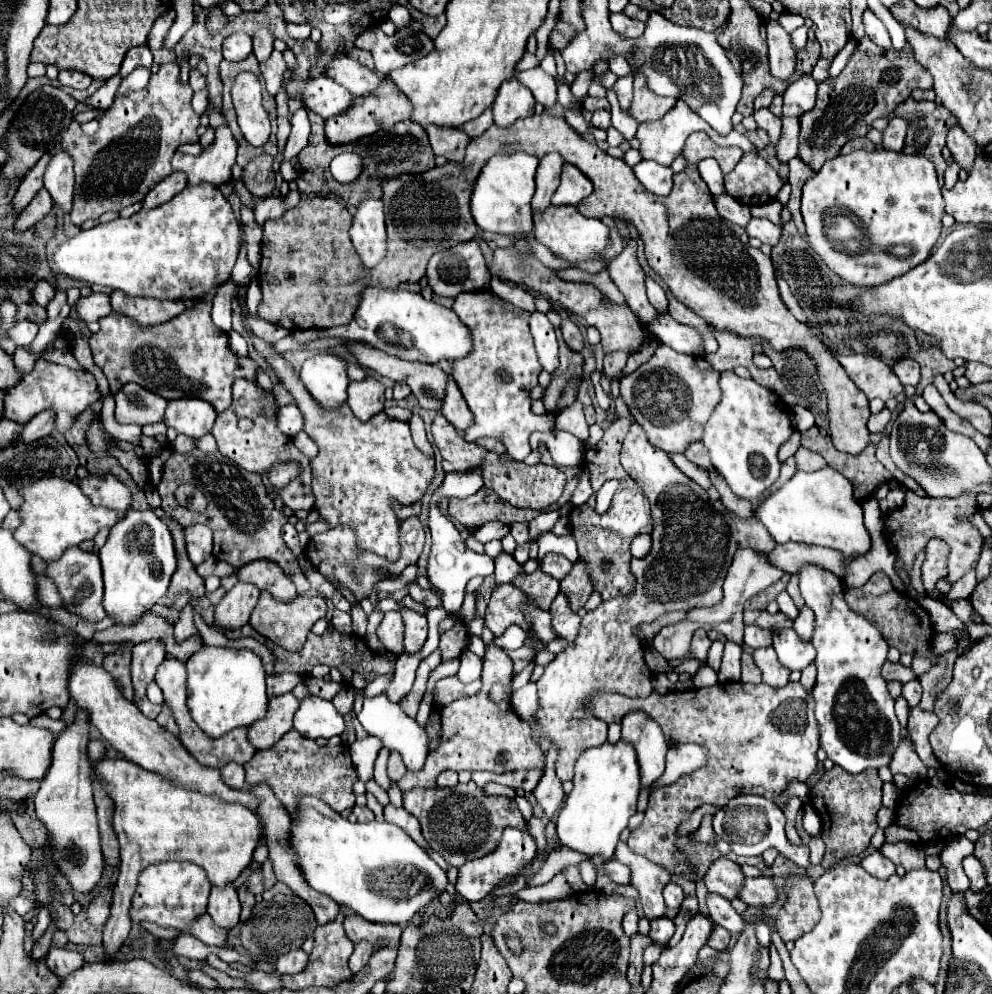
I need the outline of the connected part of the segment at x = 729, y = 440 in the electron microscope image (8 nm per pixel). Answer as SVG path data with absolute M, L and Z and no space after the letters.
M722 372L718 384L722 390L722 400L706 422L702 442L708 446L712 464L724 476L730 490L738 498L754 500L770 488L780 474L776 452L794 432L790 408L786 408L774 392L760 386L752 378L746 380L734 372Z

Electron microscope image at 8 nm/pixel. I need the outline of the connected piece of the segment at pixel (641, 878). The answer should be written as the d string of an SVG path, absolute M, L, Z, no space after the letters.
M620 842L616 848L616 860L626 864L632 872L632 886L640 894L640 904L644 910L644 916L648 920L662 918L666 914L666 904L662 898L662 888L670 880L670 874L660 868L658 864L652 864L650 860L636 856L630 852L630 848Z

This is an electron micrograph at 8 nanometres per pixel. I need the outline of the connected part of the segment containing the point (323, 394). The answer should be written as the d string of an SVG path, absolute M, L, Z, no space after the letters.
M334 352L310 356L300 368L300 380L320 408L336 410L348 400L346 360Z

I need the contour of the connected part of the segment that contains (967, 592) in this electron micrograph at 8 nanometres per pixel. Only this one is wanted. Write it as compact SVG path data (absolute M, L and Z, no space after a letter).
M974 564L970 571L951 587L942 601L943 604L950 608L951 601L970 597L976 584L976 564Z

